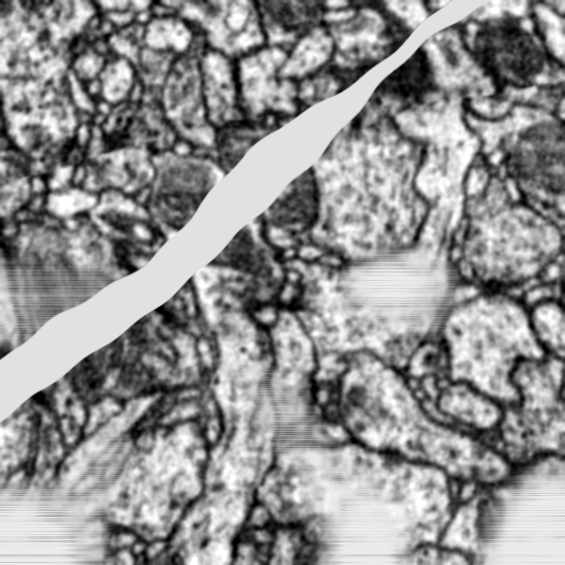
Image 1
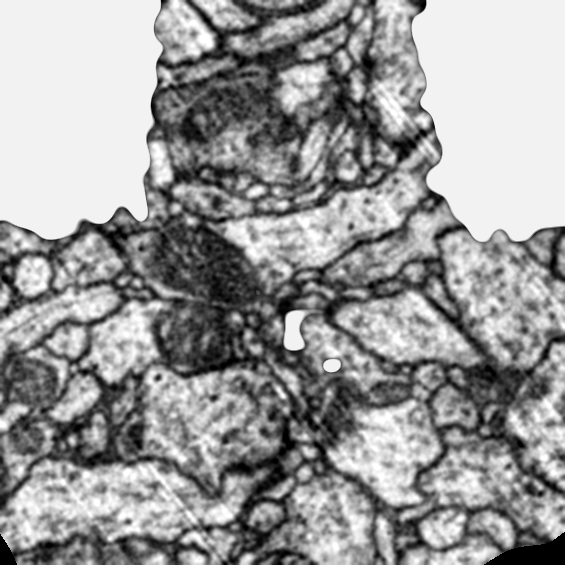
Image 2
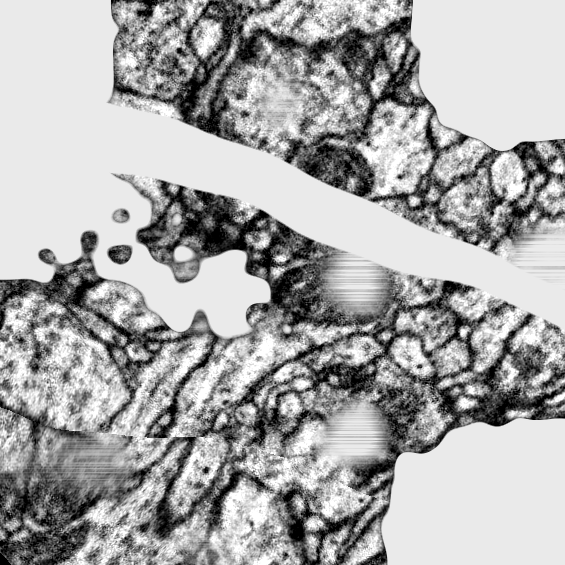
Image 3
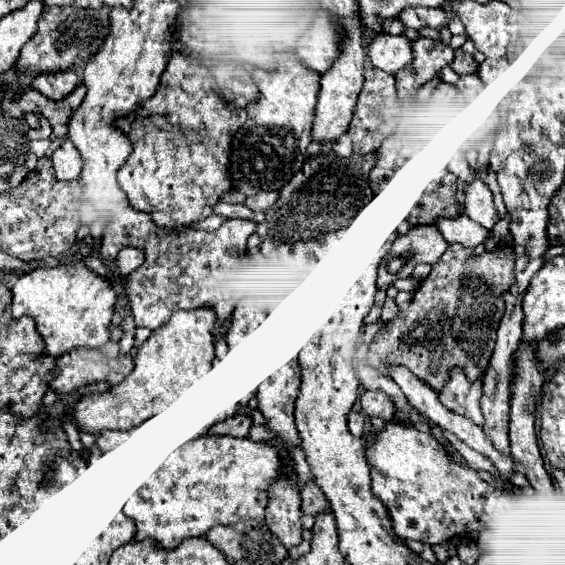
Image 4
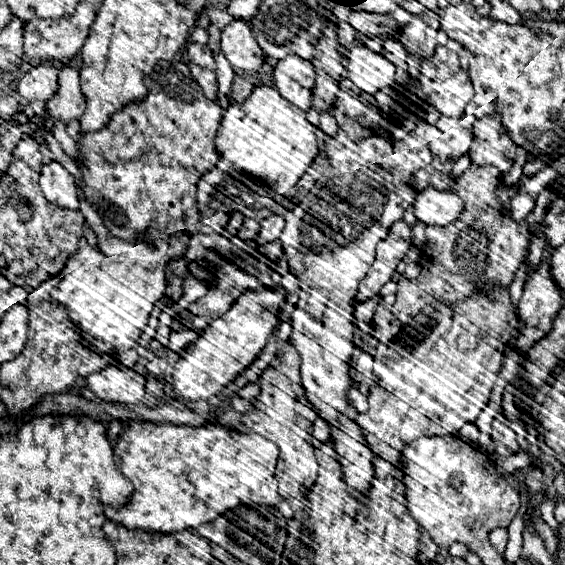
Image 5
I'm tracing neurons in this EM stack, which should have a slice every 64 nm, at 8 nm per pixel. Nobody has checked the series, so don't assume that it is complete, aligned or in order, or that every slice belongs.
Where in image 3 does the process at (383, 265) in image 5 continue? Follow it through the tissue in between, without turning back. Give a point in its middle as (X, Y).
(357, 351)

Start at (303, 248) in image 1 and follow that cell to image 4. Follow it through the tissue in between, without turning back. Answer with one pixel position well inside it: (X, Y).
(229, 210)

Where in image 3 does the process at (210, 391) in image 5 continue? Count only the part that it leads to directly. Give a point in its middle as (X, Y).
(132, 302)

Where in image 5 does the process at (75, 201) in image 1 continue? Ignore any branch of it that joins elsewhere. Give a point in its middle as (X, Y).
(434, 209)

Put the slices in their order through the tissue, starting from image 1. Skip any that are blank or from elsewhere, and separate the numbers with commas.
1, 4, 2, 3, 5

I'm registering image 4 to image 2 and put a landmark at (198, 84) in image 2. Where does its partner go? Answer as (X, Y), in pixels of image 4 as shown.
(504, 292)

